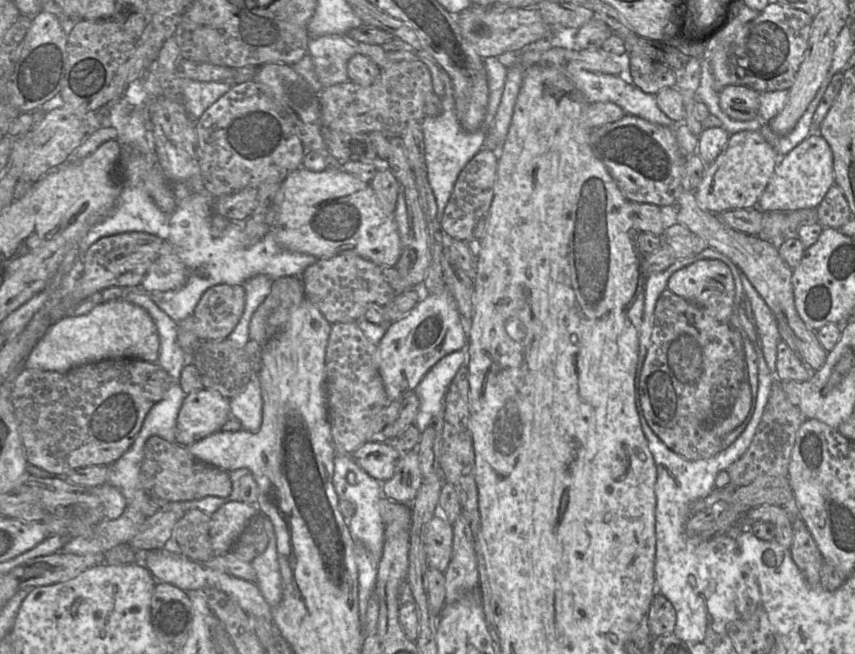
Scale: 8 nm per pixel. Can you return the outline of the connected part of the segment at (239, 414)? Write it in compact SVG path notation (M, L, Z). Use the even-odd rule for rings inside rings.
M254 375L246 388L230 400L231 418L241 422L242 429L257 432L263 417L263 400L258 375Z

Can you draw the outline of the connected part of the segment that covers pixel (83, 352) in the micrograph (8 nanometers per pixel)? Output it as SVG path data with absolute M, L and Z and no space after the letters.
M125 299L99 303L87 314L64 317L53 323L23 361L23 367L67 372L88 363L108 359L135 358L156 363L160 341L154 321L141 307Z

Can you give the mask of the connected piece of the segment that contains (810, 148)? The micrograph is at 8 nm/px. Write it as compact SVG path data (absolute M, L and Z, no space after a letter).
M812 132L789 153L780 156L774 173L757 202L757 207L765 212L791 212L807 208L816 209L834 184L832 150L819 133Z

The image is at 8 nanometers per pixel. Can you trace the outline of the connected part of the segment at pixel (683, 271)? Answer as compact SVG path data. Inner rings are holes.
M703 259L683 267L670 276L667 289L699 306L716 320L730 324L735 284L731 270L725 262Z

